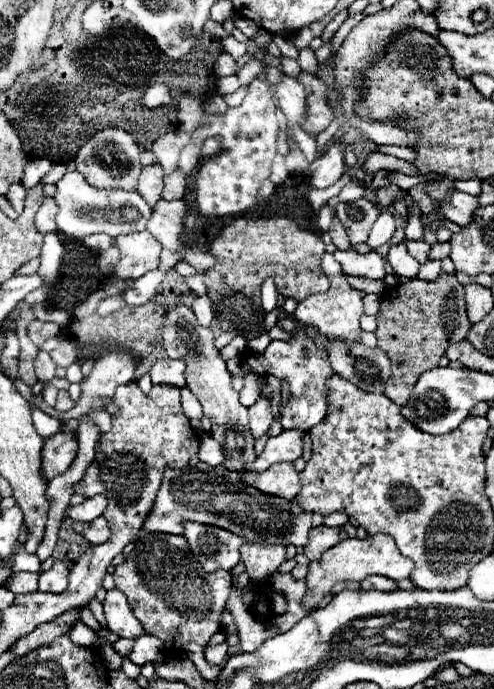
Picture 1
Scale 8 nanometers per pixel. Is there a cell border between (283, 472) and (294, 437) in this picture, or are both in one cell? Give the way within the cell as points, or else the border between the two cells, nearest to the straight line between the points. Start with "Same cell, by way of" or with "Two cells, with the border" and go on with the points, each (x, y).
Two cells, with the border (243, 471), (262, 472), (266, 469), (269, 469), (272, 465), (278, 463), (293, 462)

